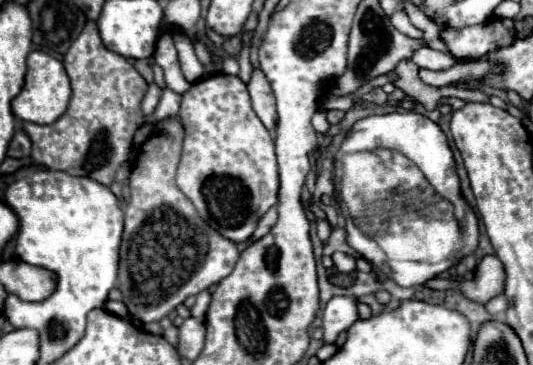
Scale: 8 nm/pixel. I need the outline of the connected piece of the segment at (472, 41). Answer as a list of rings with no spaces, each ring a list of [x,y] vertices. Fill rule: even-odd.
[[[490,17],[480,25],[466,27],[460,31],[446,29],[440,37],[456,59],[470,61],[480,59],[482,55],[496,51],[500,47],[512,45],[512,41],[516,41],[516,27],[512,19]]]

